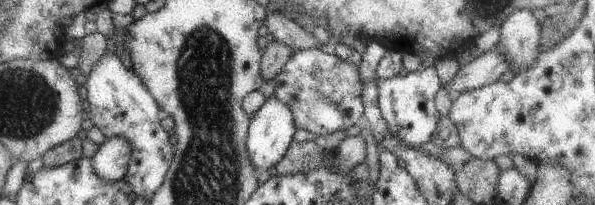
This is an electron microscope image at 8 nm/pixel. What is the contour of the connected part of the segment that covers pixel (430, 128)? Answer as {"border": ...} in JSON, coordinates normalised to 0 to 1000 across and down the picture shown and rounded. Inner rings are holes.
{"border":[[[729,317],[676,356],[661,380],[634,385],[635,512],[652,615],[652,644],[681,693],[703,717],[724,683],[741,561],[731,522],[731,459],[745,410]]]}

